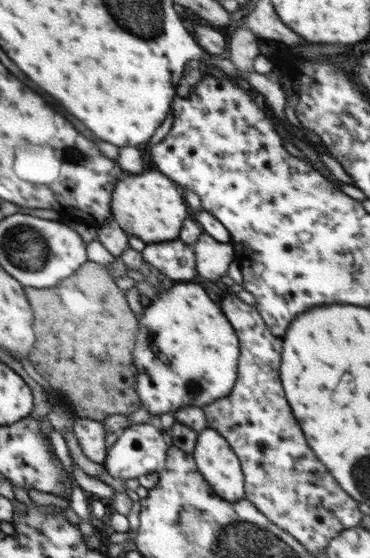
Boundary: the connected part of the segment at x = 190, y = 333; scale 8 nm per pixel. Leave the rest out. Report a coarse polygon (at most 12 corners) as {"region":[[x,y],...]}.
{"region":[[200,284],[145,307],[132,351],[152,418],[232,391],[239,340]]}

